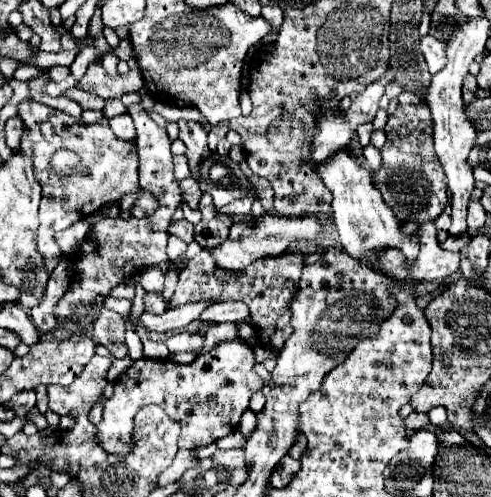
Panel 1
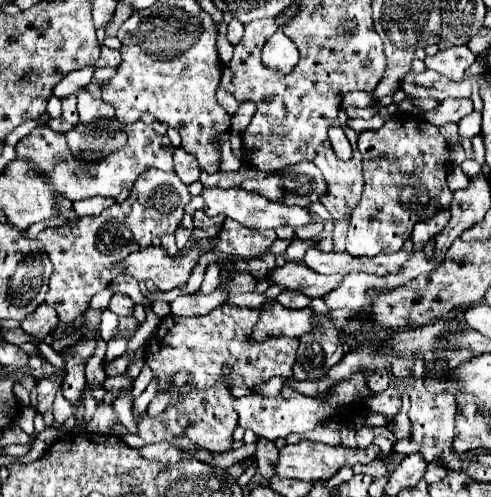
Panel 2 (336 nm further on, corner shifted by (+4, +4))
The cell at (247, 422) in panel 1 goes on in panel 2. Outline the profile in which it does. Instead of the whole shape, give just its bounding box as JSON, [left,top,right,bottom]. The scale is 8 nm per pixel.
[275,441,381,481]

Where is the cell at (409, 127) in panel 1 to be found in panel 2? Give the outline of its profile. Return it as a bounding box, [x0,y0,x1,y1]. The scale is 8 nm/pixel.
[347,117,451,257]

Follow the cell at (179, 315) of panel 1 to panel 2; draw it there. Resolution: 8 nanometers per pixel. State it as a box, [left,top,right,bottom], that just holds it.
[269,261,343,299]

